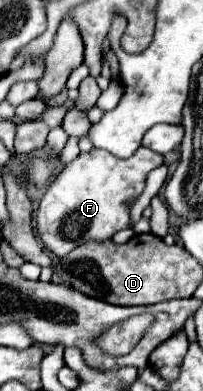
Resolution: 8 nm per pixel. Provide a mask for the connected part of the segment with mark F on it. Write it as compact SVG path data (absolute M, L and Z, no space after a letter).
M93 148L91 152L81 152L73 162L69 162L55 182L47 188L37 210L37 234L57 258L67 256L75 246L89 240L109 240L115 232L129 226L129 208L125 202L135 200L143 188L147 174L163 164L163 156L139 148L131 158L117 158L105 150Z

